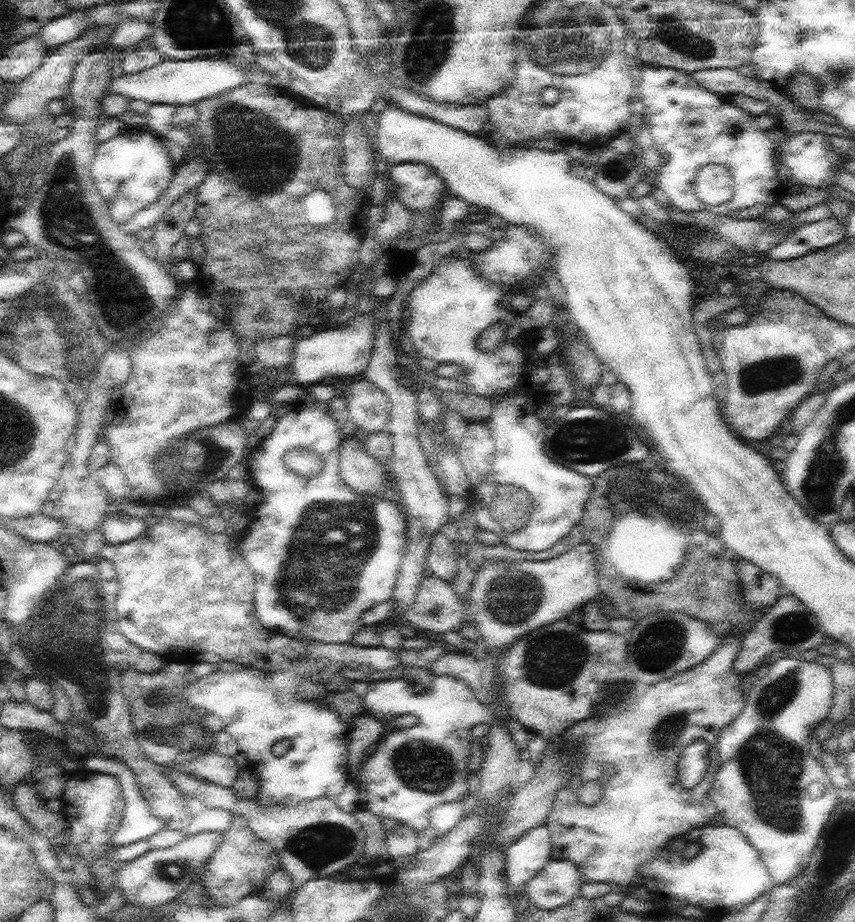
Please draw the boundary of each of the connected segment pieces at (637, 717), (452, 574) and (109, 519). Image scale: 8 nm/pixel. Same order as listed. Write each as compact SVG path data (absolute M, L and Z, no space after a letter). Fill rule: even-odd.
M729 634L721 639L721 644L710 658L693 666L685 672L668 680L658 682L636 696L633 702L618 713L598 716L596 719L584 719L565 730L562 739L572 745L584 747L582 764L578 764L576 774L558 790L546 826L551 832L552 859L569 860L582 870L586 883L610 883L626 889L638 877L638 873L672 838L686 836L693 828L711 825L716 818L715 804L709 799L709 791L719 768L718 736L742 712L746 704L746 685L733 669L734 660L740 652L743 638ZM705 741L709 745L709 766L700 784L690 790L684 789L678 778L678 762L682 752L694 743ZM612 765L614 776L608 778L602 786L602 802L586 806L578 800L578 791L583 784L600 780L604 768Z
M438 531L430 541L427 554L428 567L432 570L433 576L454 583L459 571L459 555L458 545L450 542L446 534Z
M107 513L101 524L106 544L118 545L135 540L146 530L146 522L134 516Z

